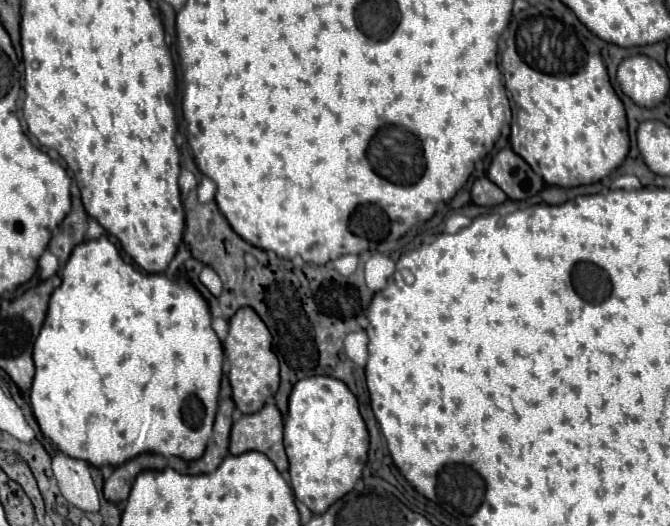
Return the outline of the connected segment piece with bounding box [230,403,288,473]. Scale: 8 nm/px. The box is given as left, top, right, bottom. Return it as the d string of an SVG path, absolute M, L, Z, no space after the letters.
M266 403L258 413L242 415L232 425L230 453L240 455L246 451L260 451L272 459L282 473L288 469L288 457L282 445L282 415L276 405Z

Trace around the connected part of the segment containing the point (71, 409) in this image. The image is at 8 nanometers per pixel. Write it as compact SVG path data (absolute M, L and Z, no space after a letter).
M106 237L88 239L74 247L68 263L62 269L62 285L52 293L50 307L42 331L34 343L34 363L36 363L36 377L32 385L30 405L34 417L42 429L42 433L58 445L58 449L70 457L84 459L94 467L104 465L120 465L128 459L142 455L142 453L160 453L160 455L176 455L186 461L202 457L208 439L213 435L213 427L218 409L218 393L222 381L222 343L212 329L212 315L208 311L208 301L204 295L188 281L184 273L178 273L170 279L164 273L142 273L138 267L126 263L118 251L118 247Z

